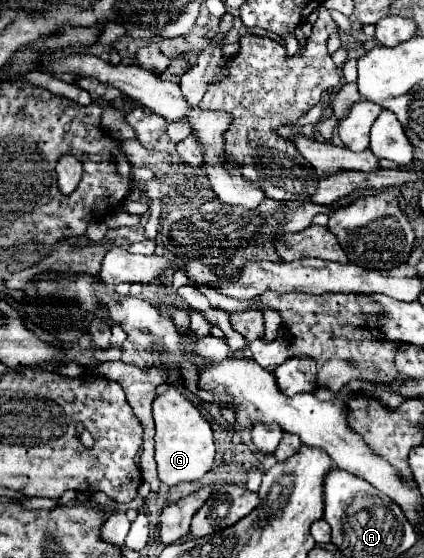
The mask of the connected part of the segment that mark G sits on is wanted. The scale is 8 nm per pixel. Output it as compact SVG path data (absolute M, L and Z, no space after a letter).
M174 386L164 390L154 398L152 416L156 422L156 466L160 482L176 486L180 482L200 480L214 462L214 440L210 422L200 414L200 410Z

